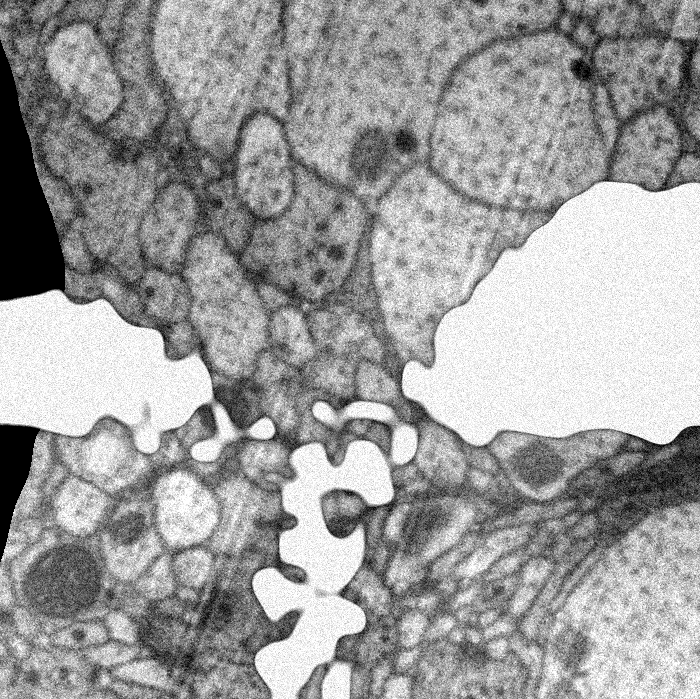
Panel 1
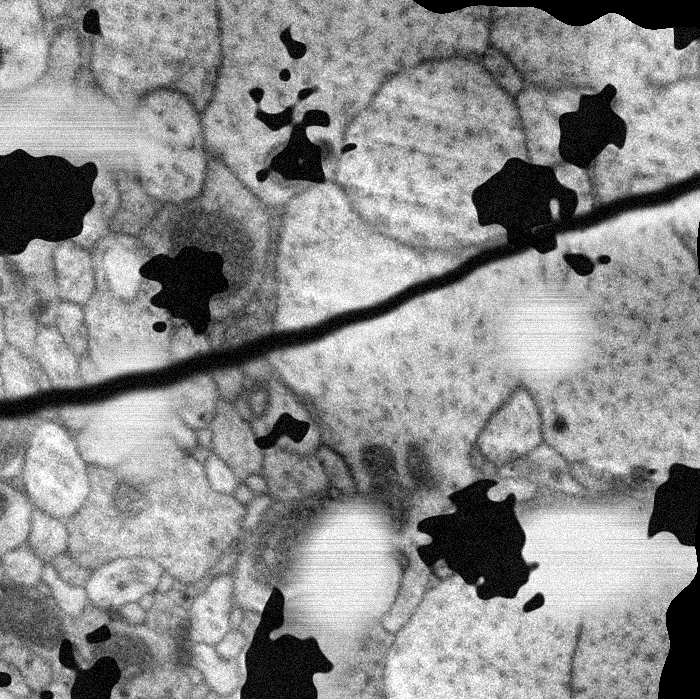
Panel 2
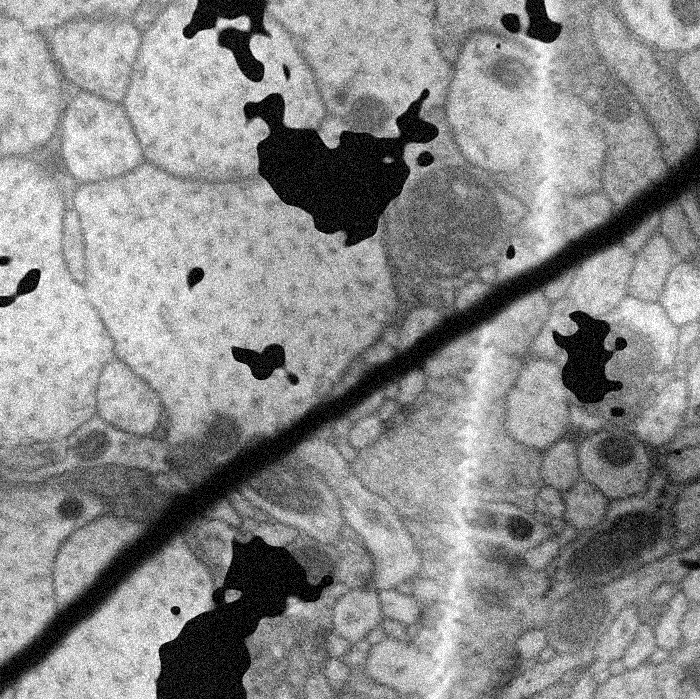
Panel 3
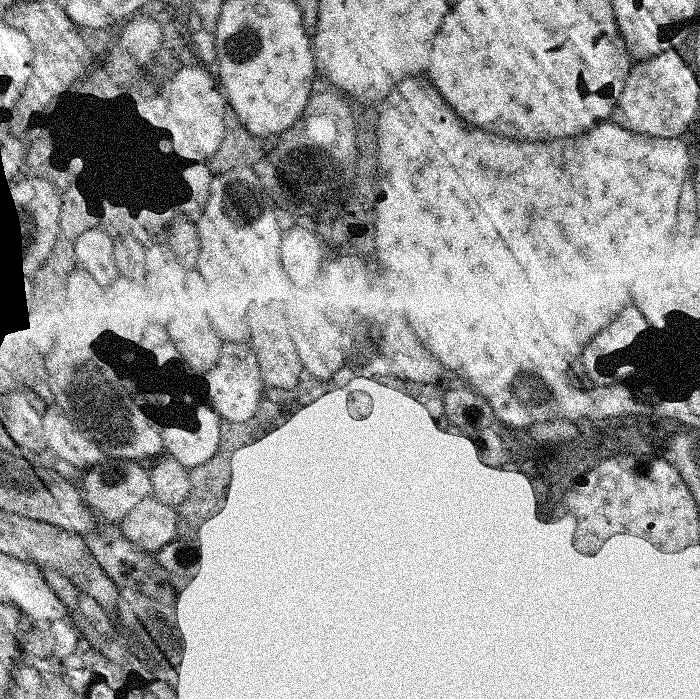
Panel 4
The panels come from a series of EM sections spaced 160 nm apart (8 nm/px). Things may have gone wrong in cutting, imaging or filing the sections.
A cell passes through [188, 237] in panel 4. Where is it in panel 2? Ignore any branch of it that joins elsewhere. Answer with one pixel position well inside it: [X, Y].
[70, 324]

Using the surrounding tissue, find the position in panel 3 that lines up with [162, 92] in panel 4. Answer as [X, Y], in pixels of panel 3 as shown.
[607, 106]

